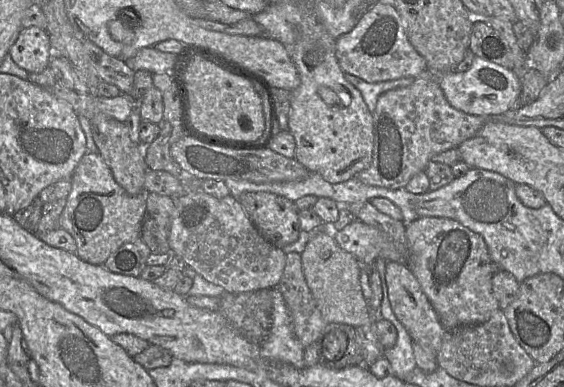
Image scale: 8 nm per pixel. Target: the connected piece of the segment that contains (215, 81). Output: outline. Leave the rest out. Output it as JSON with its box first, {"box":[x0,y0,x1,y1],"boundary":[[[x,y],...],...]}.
{"box":[184,57,264,142],"boundary":[[[196,57],[184,74],[188,93],[191,127],[208,137],[235,142],[256,142],[264,136],[260,98],[248,80],[229,73],[215,64]]]}

